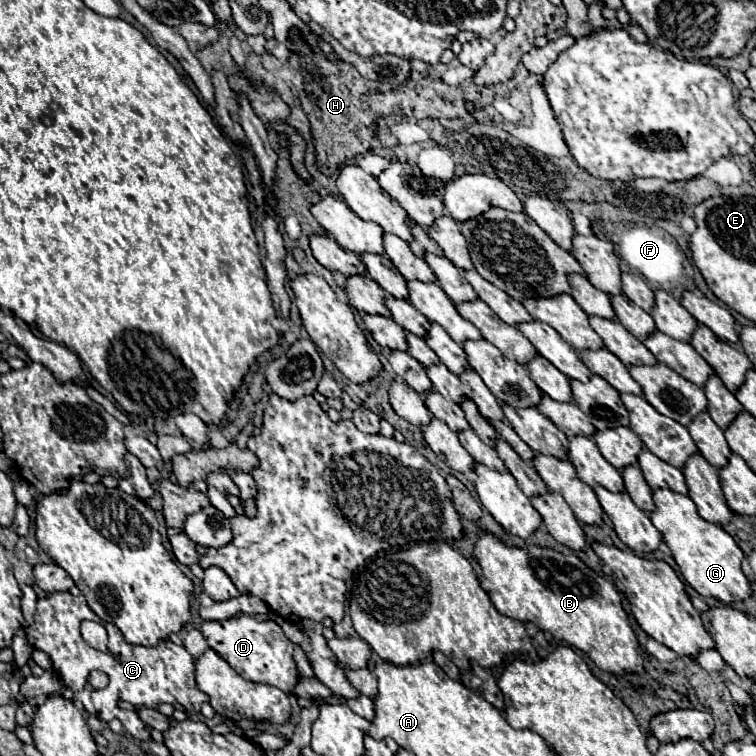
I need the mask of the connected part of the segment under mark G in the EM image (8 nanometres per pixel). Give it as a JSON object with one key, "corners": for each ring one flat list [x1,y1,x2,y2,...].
{"corners":[[654,490,654,504,656,510,650,514,650,520,662,532,682,576,700,596,712,596,724,604,752,596,750,582,742,572,744,552,720,524,710,524,700,518,696,504,688,496,672,490]]}

